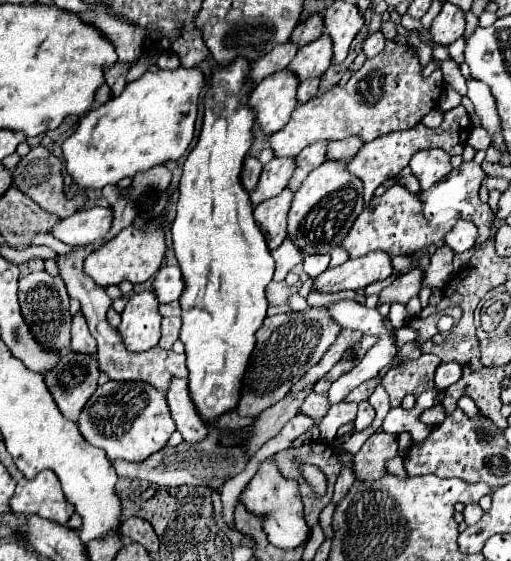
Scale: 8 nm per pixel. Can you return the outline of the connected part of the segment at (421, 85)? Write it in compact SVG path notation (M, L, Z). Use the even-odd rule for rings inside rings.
M387 40L385 48L371 60L365 60L365 64L361 66L361 70L357 70L347 86L333 86L331 90L311 98L311 102L307 104L299 104L293 114L291 120L287 122L287 126L275 134L271 134L269 144L275 152L275 156L297 156L305 146L319 142L319 140L343 140L345 136L351 134L359 134L363 138L363 142L371 142L387 132L393 130L407 130L413 128L415 124L421 122L421 118L437 108L439 96L445 89L443 74L440 68L436 69L430 76L423 76L423 66L419 62L419 54L411 48L405 48L403 44L395 42L395 40Z

